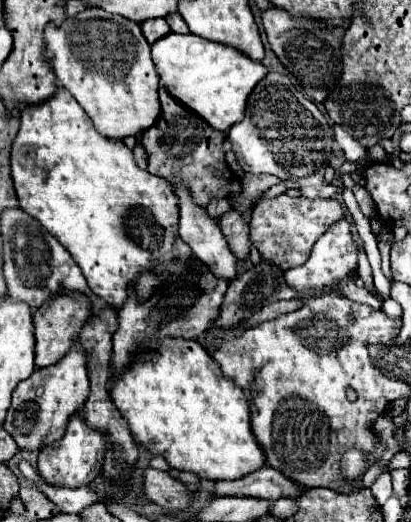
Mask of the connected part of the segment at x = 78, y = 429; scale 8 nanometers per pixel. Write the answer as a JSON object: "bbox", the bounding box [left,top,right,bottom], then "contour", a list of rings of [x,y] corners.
{"bbox":[38,412,108,488],"contour":[[[82,412],[74,414],[68,420],[64,436],[58,442],[54,442],[54,444],[50,444],[50,446],[46,446],[46,448],[40,450],[38,472],[40,472],[40,476],[48,484],[52,484],[52,486],[64,486],[64,488],[80,488],[80,486],[90,484],[102,472],[104,446],[106,446],[108,436],[104,436],[100,430],[90,428],[84,422],[86,420],[84,420]]]}

